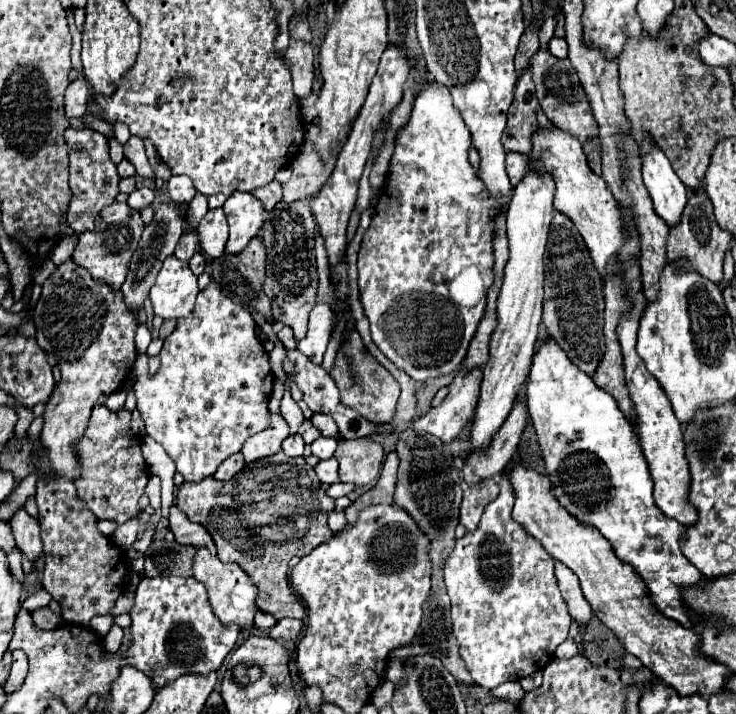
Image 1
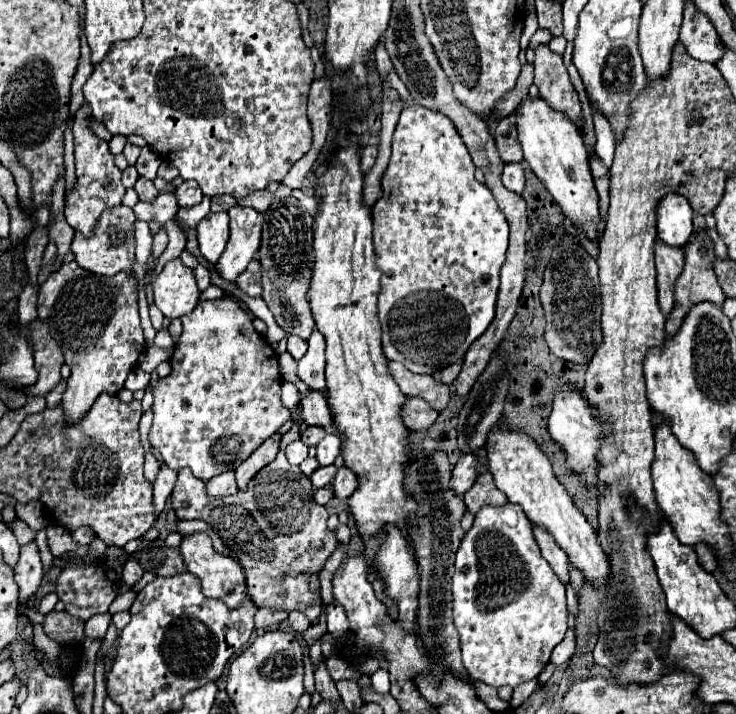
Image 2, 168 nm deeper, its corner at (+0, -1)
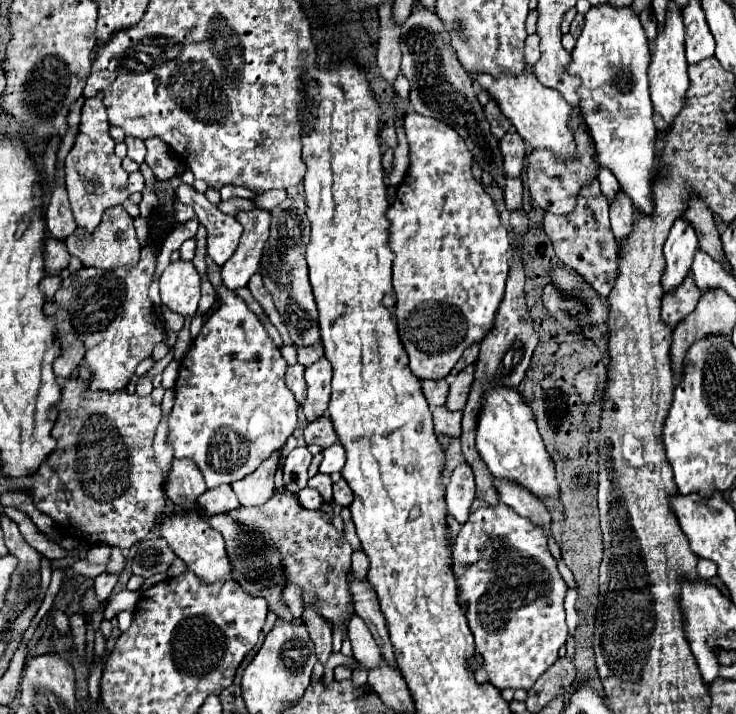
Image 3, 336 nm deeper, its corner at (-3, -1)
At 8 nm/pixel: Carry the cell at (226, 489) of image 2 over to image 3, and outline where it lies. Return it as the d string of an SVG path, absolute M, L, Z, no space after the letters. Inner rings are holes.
M222 485L222 487L214 487L214 489L208 489L206 493L202 493L198 497L198 503L200 507L204 507L206 511L206 517L208 515L218 515L218 513L224 513L232 507L238 507L238 499L236 499L236 493L232 491L230 485Z

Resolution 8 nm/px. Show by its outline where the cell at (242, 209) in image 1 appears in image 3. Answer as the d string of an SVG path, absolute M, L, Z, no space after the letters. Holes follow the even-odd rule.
M240 211L236 219L242 223L244 231L236 253L222 265L222 281L228 289L246 287L248 279L258 271L264 243L268 241L270 211Z

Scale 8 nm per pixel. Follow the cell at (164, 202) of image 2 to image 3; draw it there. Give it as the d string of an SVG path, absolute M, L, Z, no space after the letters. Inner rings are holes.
M184 183L176 189L176 201L180 201L182 205L194 207L200 225L208 233L212 233L212 241L208 241L208 255L216 265L222 267L236 251L238 239L242 235L242 227L238 219L224 215L202 193L196 193L190 185L184 185Z

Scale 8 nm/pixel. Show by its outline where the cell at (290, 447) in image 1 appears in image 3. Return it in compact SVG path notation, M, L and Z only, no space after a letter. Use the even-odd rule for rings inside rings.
M296 447L290 451L284 463L284 483L290 491L300 491L308 481L308 465L312 461L312 453L306 447Z

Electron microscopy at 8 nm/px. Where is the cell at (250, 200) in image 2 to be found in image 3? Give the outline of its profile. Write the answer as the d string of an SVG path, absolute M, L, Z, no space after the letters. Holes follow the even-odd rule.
M230 197L228 201L220 201L218 209L226 215L236 215L238 211L250 211L254 209L256 203L252 199L242 199L242 197Z

